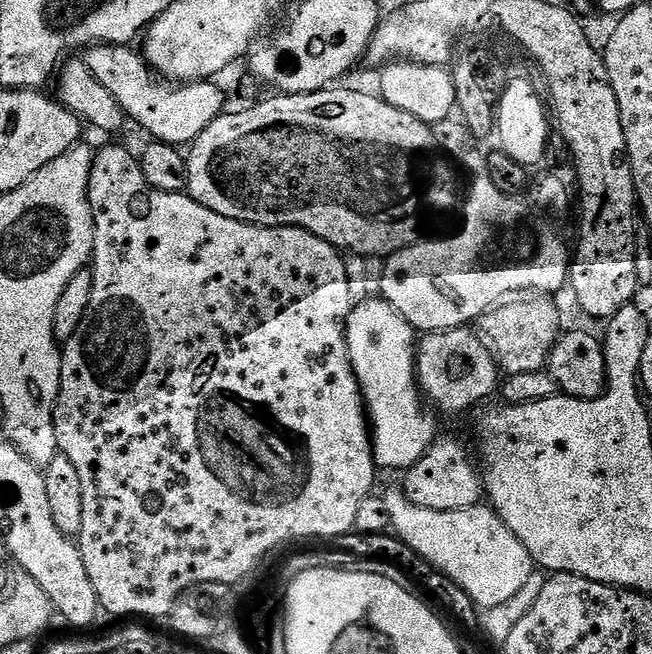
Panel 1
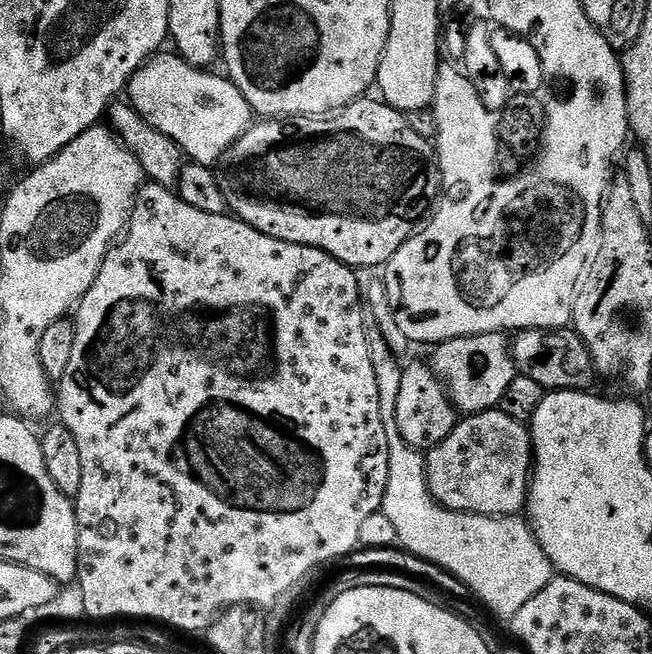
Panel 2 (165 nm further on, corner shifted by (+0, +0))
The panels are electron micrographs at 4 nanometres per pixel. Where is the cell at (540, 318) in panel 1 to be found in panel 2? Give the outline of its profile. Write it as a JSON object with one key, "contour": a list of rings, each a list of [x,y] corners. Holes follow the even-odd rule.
{"contour":[[[483,332],[477,336],[459,336],[443,340],[431,349],[430,367],[444,386],[453,408],[460,414],[491,412],[499,405],[502,394],[518,375],[512,361],[510,340],[502,332]]]}

